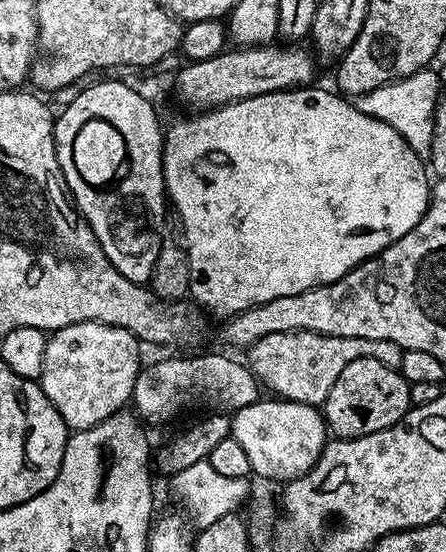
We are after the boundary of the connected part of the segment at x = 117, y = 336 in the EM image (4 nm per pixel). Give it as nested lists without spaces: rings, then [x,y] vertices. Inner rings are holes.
[[[93,320],[59,328],[48,336],[44,369],[38,383],[69,430],[94,426],[121,411],[131,401],[136,376],[142,367],[140,348],[142,349],[141,341],[127,328],[99,324]]]

